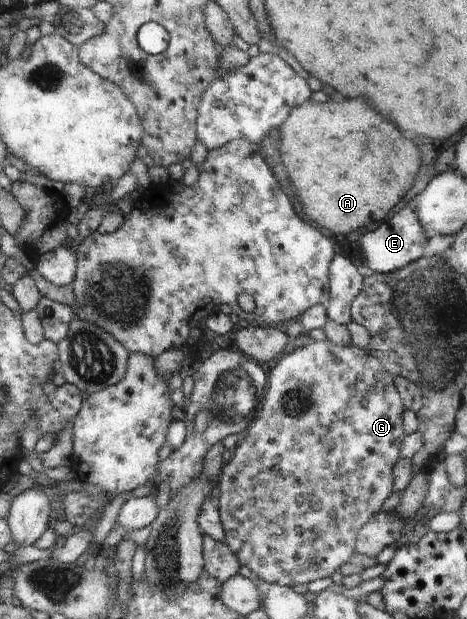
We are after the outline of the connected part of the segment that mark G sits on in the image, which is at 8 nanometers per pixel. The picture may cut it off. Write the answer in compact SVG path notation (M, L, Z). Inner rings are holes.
M326 339L312 342L286 354L271 369L266 396L260 402L257 419L254 420L253 426L248 427L241 435L232 459L224 466L220 477L215 481L220 490L220 496L215 503L224 529L224 541L233 549L240 563L255 577L285 587L308 584L316 578L330 577L332 572L338 570L338 566L350 560L352 552L356 552L356 542L359 542L361 528L381 512L384 500L392 494L394 465L401 456L401 448L404 444L402 400L398 396L398 390L394 388L390 372L386 372L385 366L380 366L380 362L374 356L370 356L365 349L352 344L335 345Z

